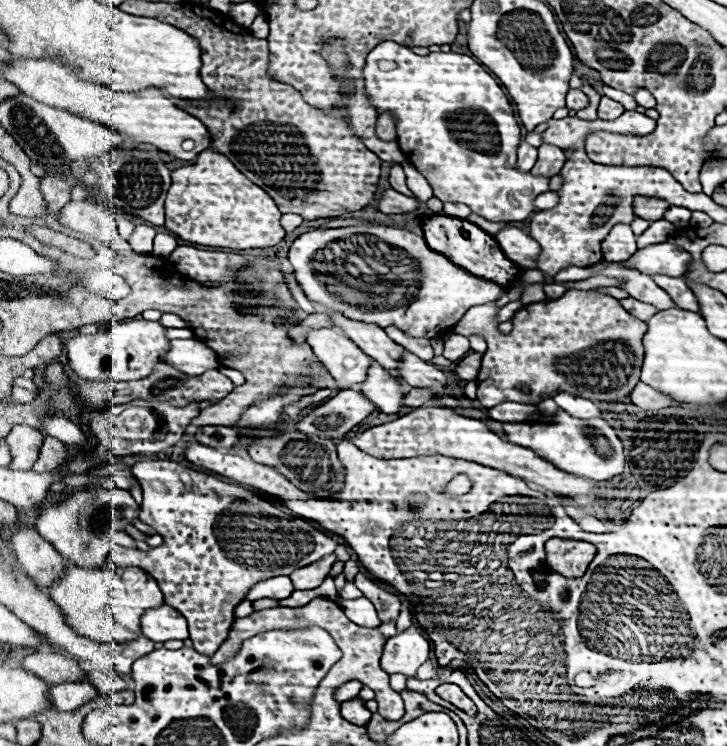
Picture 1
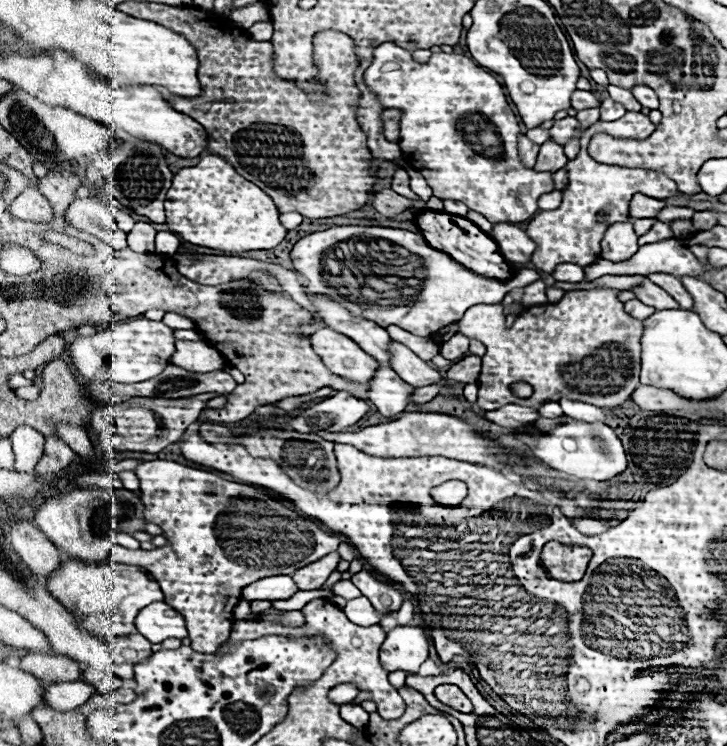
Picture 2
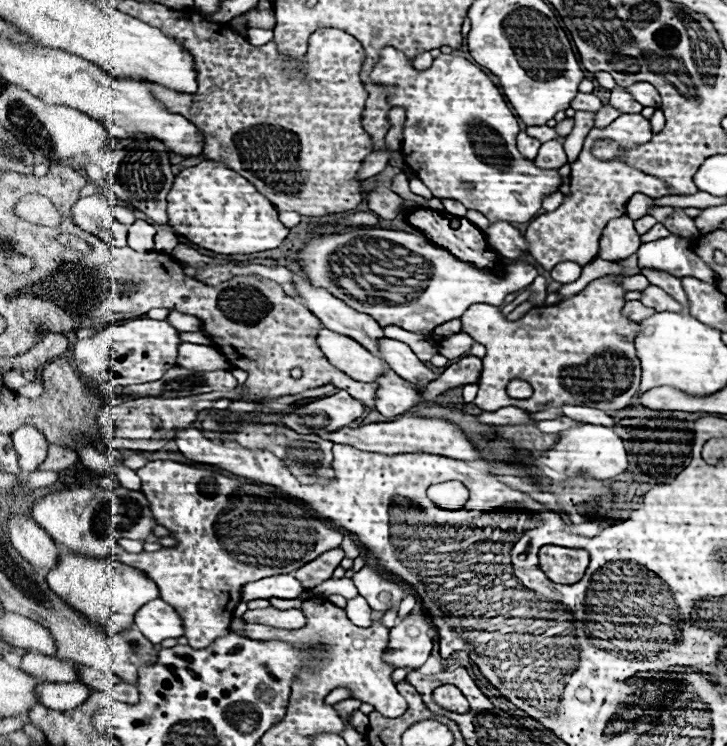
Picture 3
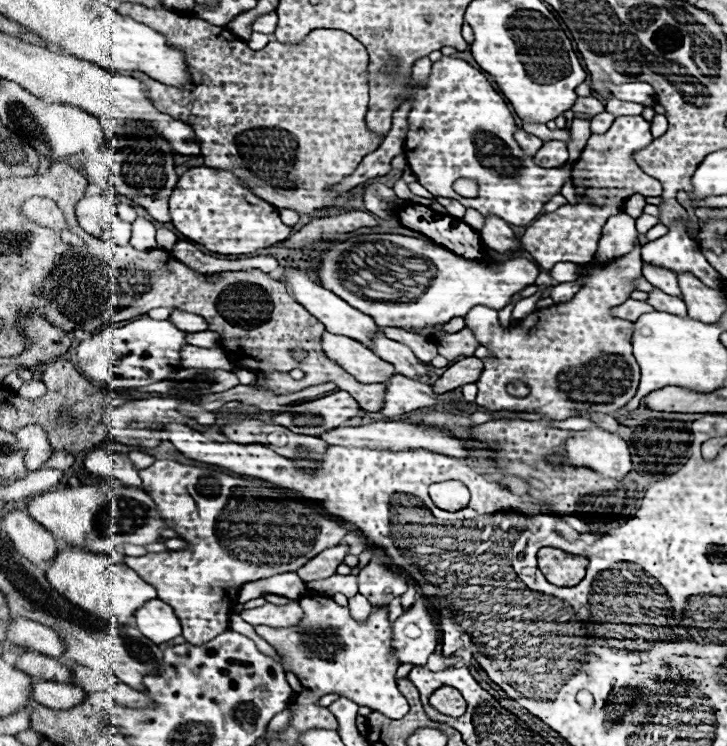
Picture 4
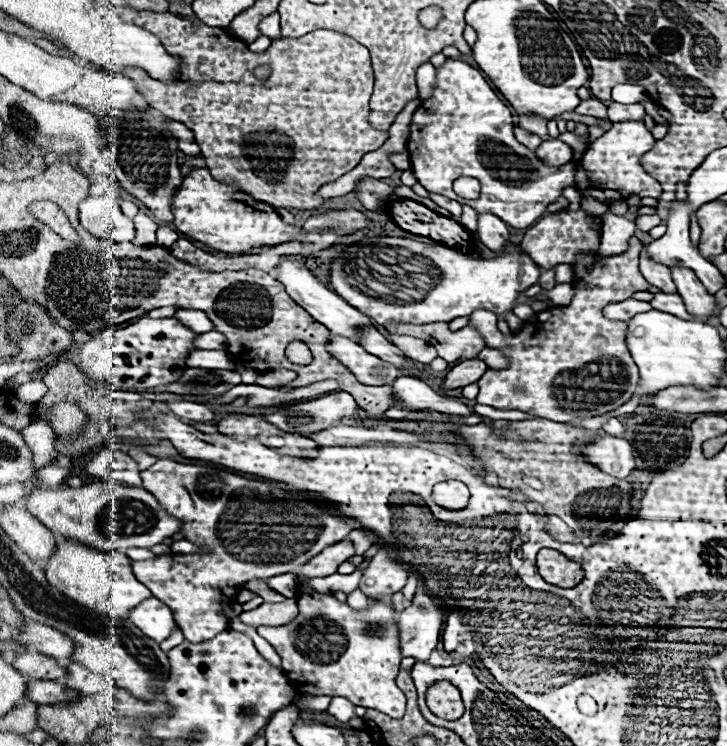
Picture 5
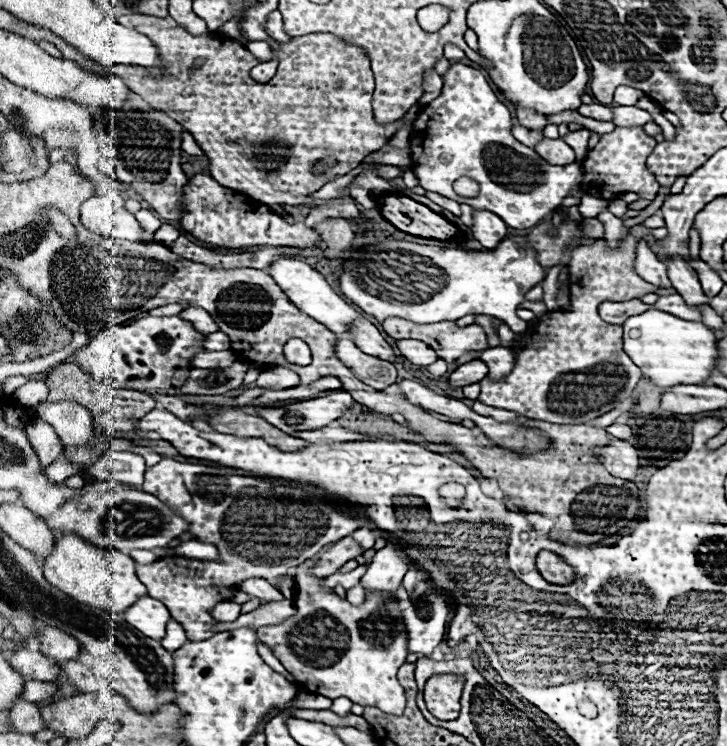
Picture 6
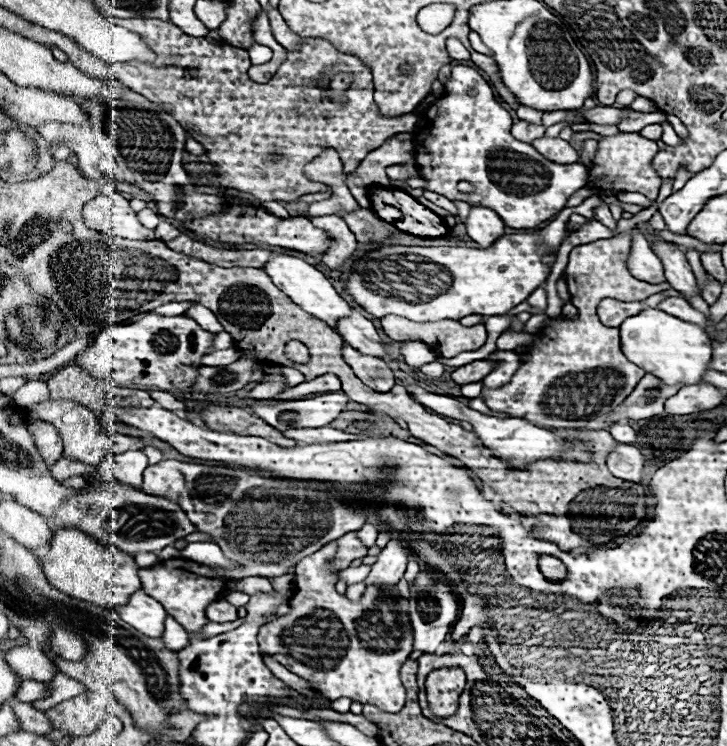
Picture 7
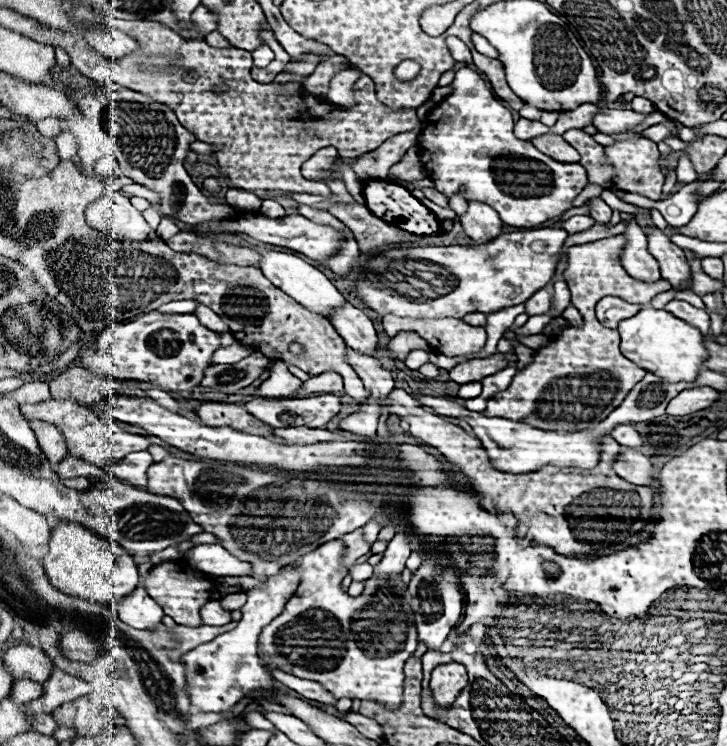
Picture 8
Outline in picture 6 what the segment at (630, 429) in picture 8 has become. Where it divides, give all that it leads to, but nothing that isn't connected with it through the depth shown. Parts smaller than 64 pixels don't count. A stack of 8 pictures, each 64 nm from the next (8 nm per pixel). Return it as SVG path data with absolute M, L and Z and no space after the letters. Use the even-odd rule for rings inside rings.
M614 422L614 424L608 426L608 434L612 434L612 436L618 438L618 440L628 440L628 438L632 436L632 430L630 430L630 426L626 426L626 424Z

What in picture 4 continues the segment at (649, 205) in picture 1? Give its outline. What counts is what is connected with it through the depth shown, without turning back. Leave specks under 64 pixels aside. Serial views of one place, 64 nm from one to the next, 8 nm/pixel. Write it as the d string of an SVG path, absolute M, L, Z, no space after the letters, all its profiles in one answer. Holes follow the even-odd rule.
M634 194L634 196L630 196L630 198L626 200L624 212L626 212L628 216L632 216L632 218L640 218L642 212L644 212L644 206L646 206L646 198Z

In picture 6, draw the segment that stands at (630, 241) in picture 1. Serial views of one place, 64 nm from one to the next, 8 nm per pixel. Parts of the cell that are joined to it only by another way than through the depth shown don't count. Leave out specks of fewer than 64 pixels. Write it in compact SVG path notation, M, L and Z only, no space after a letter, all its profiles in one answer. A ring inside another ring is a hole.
M604 210L602 214L598 214L598 220L604 224L604 240L606 240L608 248L618 248L622 236L630 234L630 228L624 226L622 218L616 218L608 210Z

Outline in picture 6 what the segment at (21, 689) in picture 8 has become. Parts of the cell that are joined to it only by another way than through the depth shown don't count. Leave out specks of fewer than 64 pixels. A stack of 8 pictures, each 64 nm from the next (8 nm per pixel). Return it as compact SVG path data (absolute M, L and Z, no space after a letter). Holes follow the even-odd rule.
M28 680L22 690L22 698L30 702L46 702L52 700L58 692L56 682L40 682L40 680Z

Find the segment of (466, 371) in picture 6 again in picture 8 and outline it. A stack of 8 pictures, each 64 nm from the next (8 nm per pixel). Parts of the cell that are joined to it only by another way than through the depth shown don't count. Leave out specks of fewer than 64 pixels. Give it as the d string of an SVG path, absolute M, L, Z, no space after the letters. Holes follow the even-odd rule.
M514 352L508 354L494 354L490 358L476 358L476 360L468 360L464 364L458 364L456 368L450 370L450 378L458 384L468 384L468 382L480 382L482 378L506 368L510 362L516 362Z

